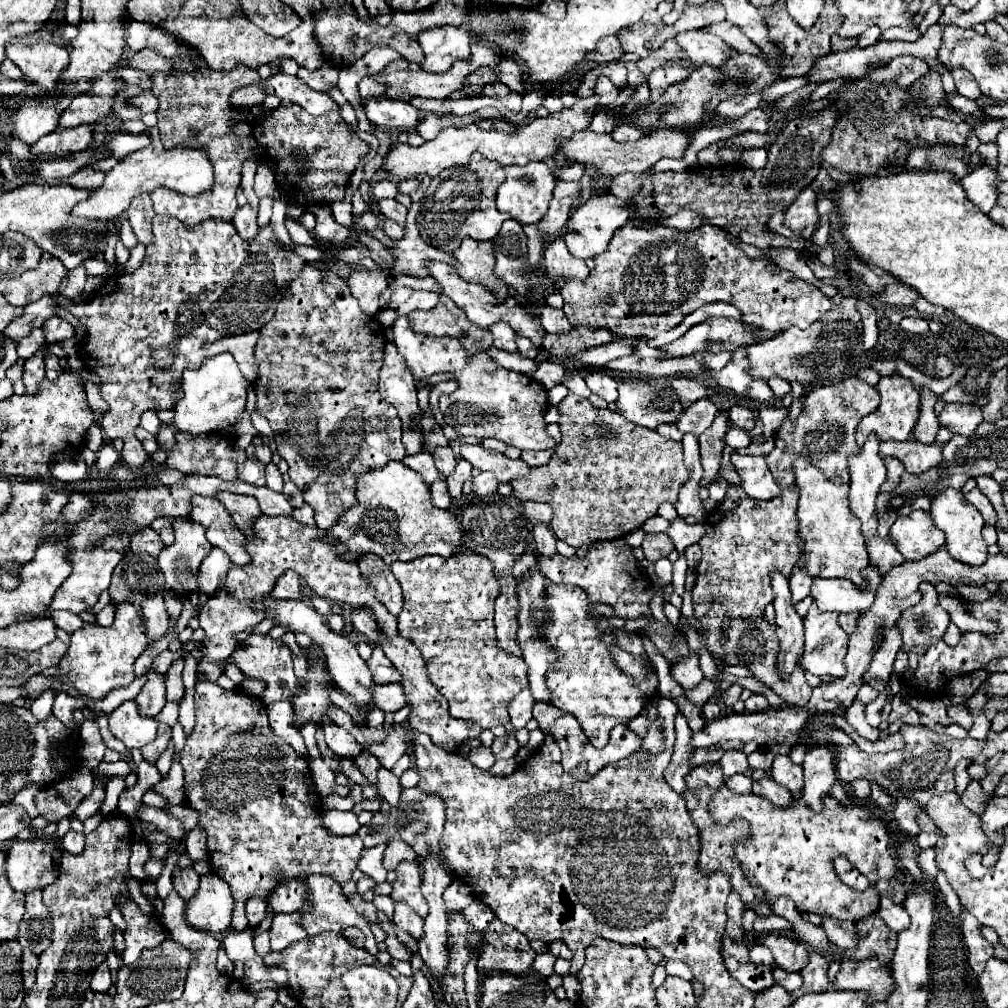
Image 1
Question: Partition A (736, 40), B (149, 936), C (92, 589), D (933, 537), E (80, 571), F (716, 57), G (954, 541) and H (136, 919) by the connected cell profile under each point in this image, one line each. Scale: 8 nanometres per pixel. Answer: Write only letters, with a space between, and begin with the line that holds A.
A
B H
C E
D
F
G

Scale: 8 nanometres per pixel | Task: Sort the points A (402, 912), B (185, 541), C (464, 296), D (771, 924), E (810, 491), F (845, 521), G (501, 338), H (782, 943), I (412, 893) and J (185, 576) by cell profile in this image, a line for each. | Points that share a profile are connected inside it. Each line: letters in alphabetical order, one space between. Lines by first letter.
A
B J
C
D
E F
G
H
I

